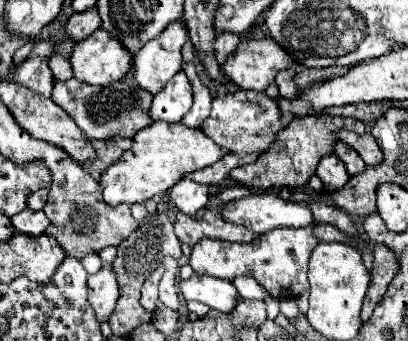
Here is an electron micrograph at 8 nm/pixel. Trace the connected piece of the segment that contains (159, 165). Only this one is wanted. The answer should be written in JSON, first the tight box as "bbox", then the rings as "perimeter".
{"bbox":[99,122,225,206],"perimeter":[[[153,122],[151,126],[139,130],[133,136],[131,150],[125,150],[121,160],[111,164],[101,174],[99,184],[103,188],[103,200],[109,206],[117,206],[123,202],[125,204],[145,202],[157,194],[167,192],[187,172],[195,172],[205,166],[211,166],[223,156],[225,156],[223,148],[217,146],[211,138],[207,138],[199,128],[187,128],[183,124]]]}

